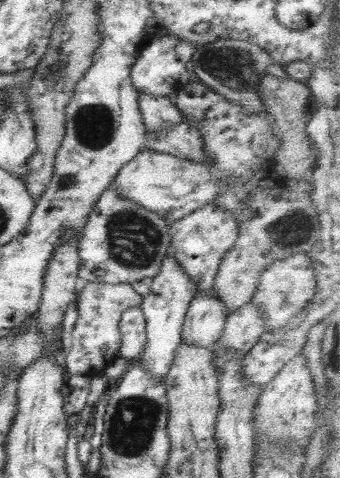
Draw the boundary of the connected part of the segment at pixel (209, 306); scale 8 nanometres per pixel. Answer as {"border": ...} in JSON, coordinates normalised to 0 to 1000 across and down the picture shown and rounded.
{"border":[[[629,605],[579,611],[556,636],[538,674],[535,713],[550,722],[603,728],[621,718],[635,718],[674,655],[679,651],[671,651],[671,642]]]}

